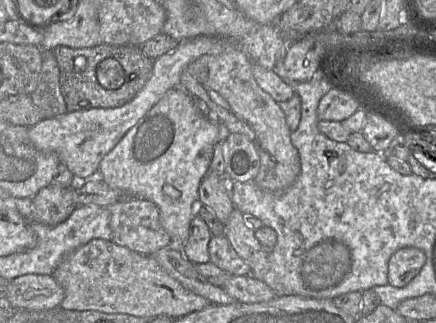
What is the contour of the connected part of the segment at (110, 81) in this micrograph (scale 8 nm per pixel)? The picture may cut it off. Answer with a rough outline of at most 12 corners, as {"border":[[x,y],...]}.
{"border":[[56,46],[67,112],[119,107],[149,79],[139,46]]}

